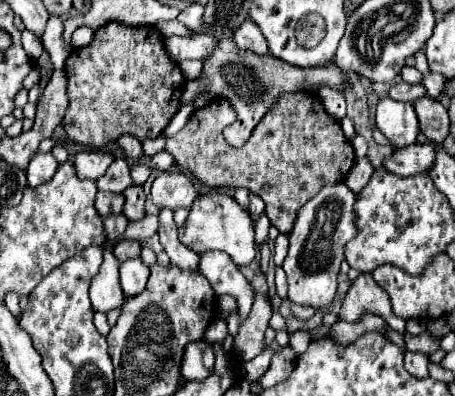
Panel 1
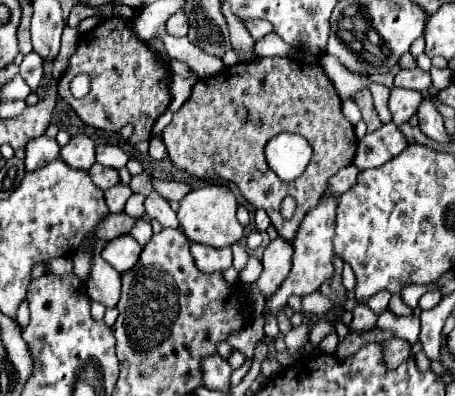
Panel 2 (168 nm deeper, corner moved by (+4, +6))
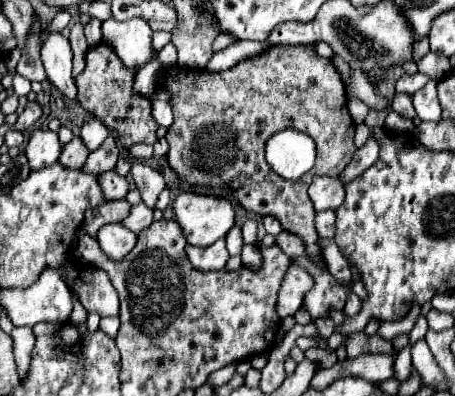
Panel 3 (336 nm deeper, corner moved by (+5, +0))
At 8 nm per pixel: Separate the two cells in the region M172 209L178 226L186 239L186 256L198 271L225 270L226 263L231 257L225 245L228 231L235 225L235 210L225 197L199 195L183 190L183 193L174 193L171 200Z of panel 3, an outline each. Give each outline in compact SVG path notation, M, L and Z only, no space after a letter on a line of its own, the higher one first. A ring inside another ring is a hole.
M183 190L183 193L174 193L171 200L172 209L178 226L186 239L187 244L196 247L209 247L218 239L226 238L228 231L235 225L235 210L225 197L199 195Z
M225 238L218 239L218 242L209 247L187 244L185 252L192 266L204 272L225 270L226 263L231 257L225 245Z

